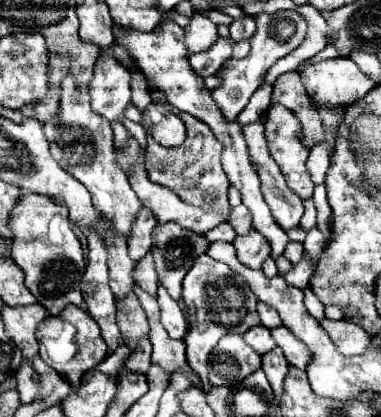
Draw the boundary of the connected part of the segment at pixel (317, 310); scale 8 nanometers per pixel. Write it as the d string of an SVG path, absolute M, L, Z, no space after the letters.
M307 287L307 289L303 289L305 291L305 307L307 307L307 311L315 317L315 319L323 319L325 317L325 307L323 307L323 303L319 303L319 299L313 295L313 291L311 291L311 287Z

